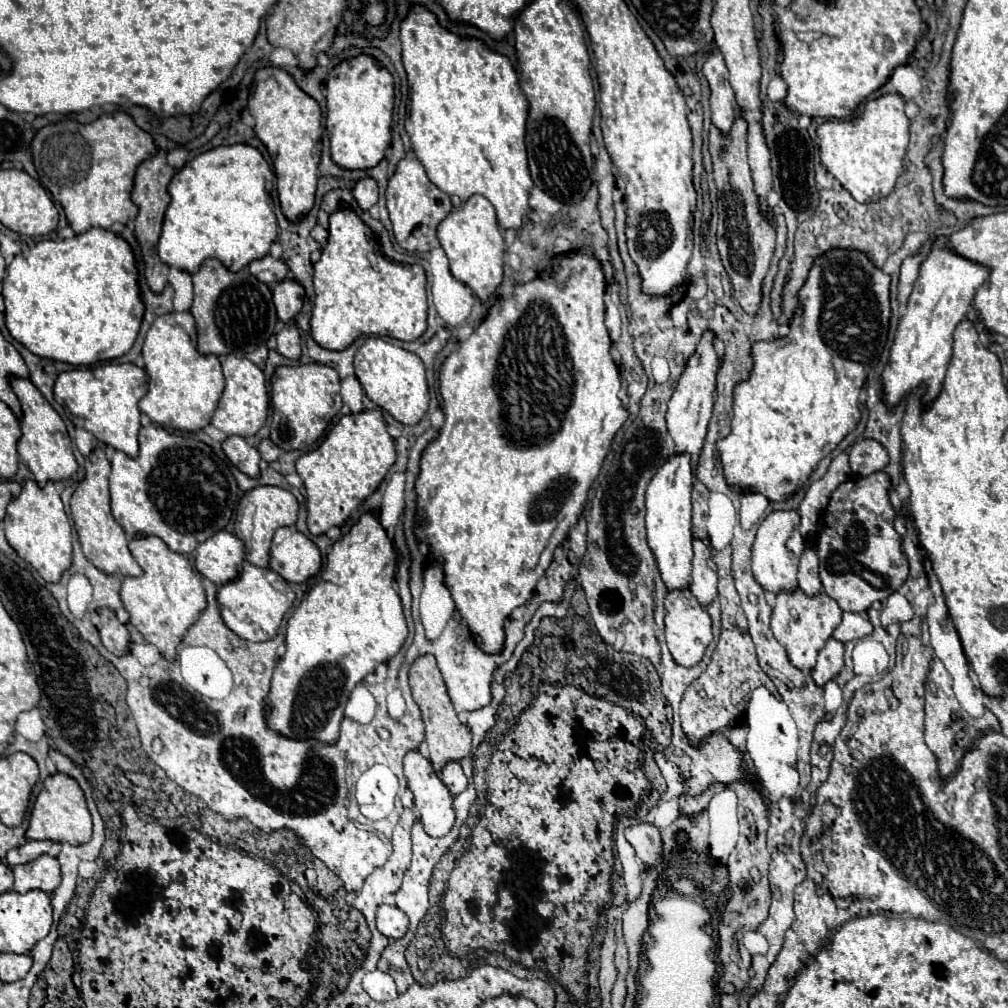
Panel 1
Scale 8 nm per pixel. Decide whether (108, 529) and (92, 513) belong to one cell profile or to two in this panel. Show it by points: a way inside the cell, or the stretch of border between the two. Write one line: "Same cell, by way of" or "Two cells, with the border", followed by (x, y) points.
Same cell, by way of (103, 520)

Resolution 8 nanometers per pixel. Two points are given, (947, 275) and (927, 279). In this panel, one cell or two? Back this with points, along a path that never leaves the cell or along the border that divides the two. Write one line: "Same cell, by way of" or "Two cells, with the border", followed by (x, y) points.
Same cell, by way of (937, 277)

